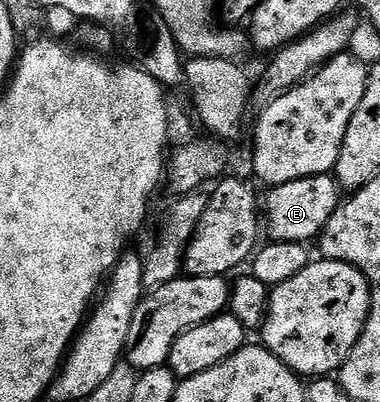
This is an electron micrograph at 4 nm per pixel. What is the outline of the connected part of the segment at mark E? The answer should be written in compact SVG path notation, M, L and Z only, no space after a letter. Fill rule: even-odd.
M329 174L291 180L287 184L272 187L268 193L263 198L263 226L274 242L312 243L312 238L314 241L320 235L339 205L337 180Z

